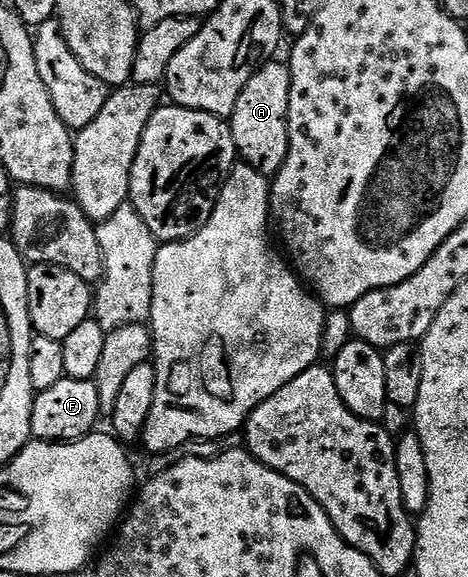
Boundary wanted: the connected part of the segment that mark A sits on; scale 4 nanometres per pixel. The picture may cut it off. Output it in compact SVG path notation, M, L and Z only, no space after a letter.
M269 60L250 76L230 119L232 135L239 161L265 176L275 176L286 164L286 152L290 148L288 109L290 108L290 84L292 77L287 65L280 60Z

